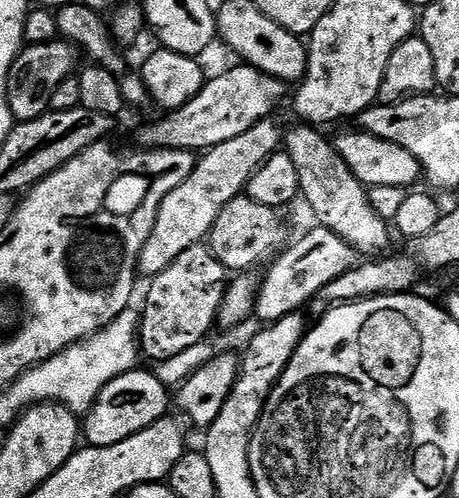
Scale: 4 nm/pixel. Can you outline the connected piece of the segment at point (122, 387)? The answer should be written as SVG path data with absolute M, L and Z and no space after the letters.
M137 368L128 374L115 378L98 396L82 422L82 438L89 446L113 446L138 432L150 428L158 419L165 417L170 410L170 390L155 373L148 374Z

